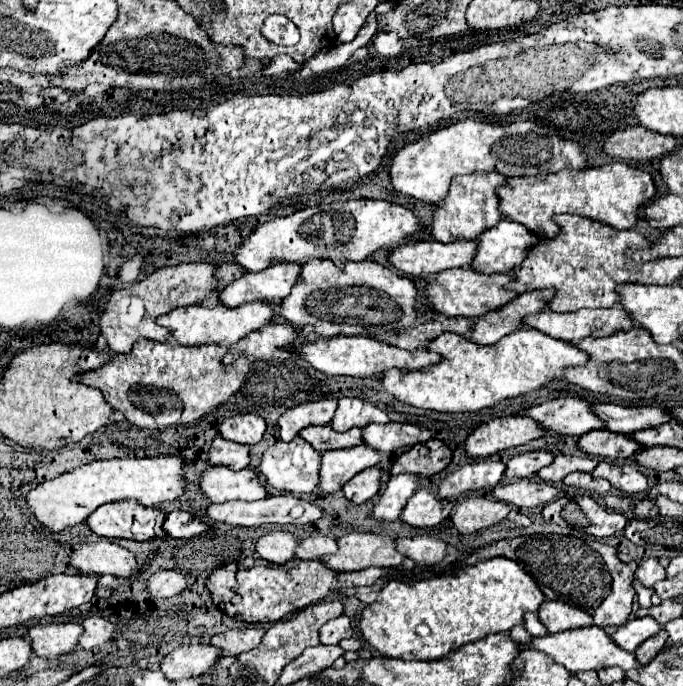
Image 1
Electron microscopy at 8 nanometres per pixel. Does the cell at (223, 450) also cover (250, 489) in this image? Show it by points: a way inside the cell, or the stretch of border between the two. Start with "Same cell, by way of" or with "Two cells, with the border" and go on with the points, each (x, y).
Two cells, with the border (210, 465), (228, 466), (229, 468), (232, 468), (236, 471), (248, 467)

